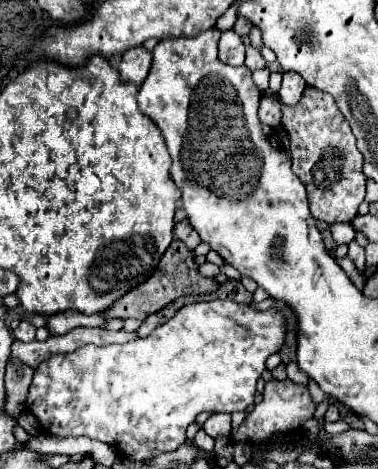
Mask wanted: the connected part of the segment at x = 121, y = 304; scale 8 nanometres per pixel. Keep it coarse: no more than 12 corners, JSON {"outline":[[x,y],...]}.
{"outline":[[175,239],[153,275],[103,317],[139,319],[181,295],[211,293],[195,255]]}

